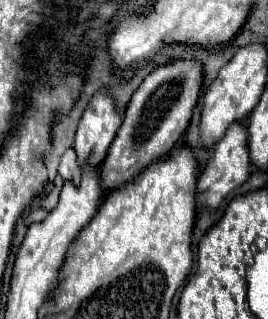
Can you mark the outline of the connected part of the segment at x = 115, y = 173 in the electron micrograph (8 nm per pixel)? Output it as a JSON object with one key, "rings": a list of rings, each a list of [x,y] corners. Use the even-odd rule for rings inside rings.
{"rings":[[[196,58],[160,64],[144,78],[144,82],[138,86],[132,100],[128,102],[124,122],[102,162],[102,178],[106,190],[120,188],[124,182],[142,172],[150,162],[162,158],[178,144],[190,124],[192,110],[196,108],[202,94],[202,82],[204,66]]]}

